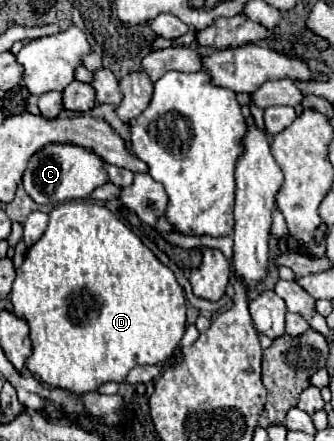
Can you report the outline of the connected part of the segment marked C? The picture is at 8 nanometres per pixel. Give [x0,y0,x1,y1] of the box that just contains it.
[22,145,108,203]

